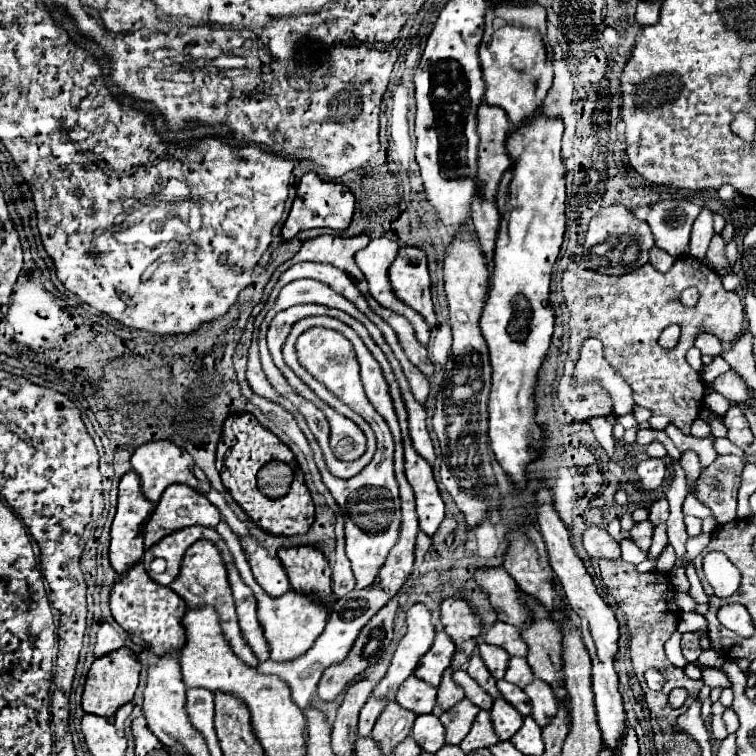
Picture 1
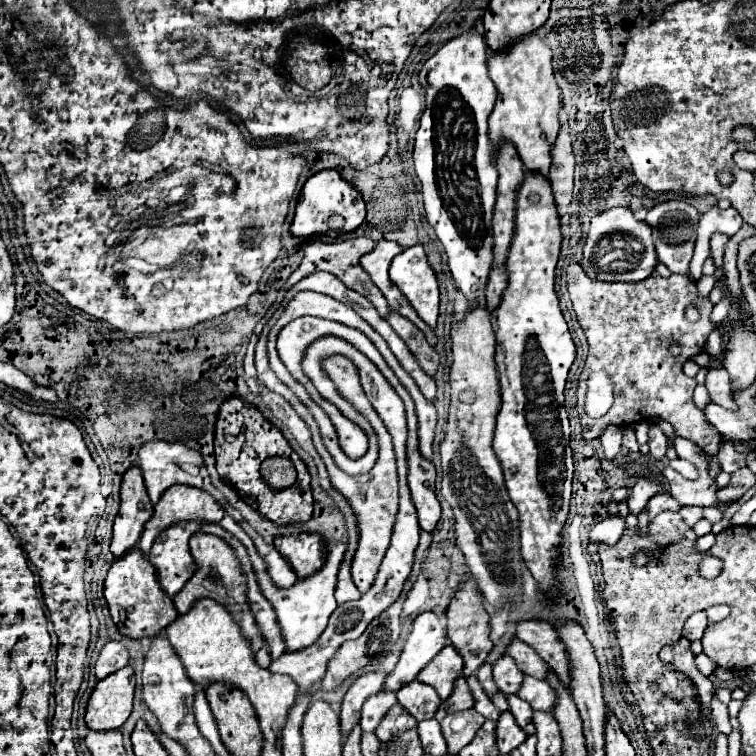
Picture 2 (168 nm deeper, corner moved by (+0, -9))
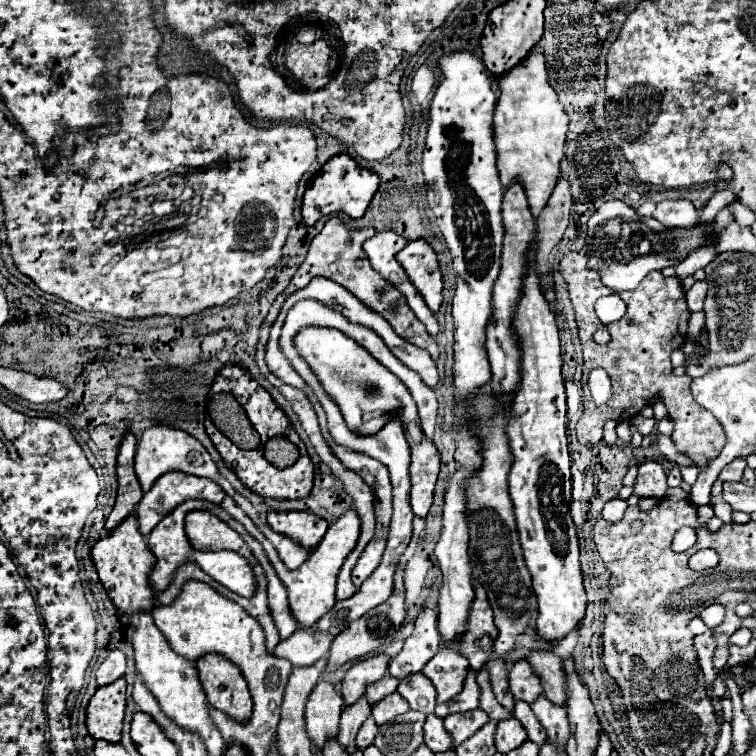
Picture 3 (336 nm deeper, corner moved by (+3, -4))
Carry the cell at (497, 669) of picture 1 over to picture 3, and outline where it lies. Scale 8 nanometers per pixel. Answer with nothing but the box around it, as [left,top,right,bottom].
[509,660,543,704]

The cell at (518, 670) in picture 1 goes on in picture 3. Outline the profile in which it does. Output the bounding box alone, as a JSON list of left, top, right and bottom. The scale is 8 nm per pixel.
[531,700,569,748]

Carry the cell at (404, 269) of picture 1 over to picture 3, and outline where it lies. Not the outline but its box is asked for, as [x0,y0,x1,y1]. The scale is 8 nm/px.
[397,240,443,312]

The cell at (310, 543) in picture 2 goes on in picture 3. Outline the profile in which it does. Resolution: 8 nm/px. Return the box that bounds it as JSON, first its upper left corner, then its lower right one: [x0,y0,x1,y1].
[267,510,327,548]

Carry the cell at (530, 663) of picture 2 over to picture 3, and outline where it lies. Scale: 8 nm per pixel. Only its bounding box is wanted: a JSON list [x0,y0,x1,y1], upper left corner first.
[527,652,567,706]

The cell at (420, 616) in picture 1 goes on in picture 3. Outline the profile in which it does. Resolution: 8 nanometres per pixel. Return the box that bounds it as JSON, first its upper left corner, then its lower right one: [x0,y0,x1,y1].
[389,608,441,678]

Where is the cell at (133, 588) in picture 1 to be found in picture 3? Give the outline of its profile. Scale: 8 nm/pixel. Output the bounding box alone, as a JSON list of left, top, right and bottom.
[91,514,155,612]

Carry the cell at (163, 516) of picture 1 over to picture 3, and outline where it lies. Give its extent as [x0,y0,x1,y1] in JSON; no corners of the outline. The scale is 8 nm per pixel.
[137,472,225,538]

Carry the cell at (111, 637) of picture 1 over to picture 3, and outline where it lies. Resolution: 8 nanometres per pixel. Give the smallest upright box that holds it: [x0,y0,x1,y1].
[97,650,125,686]

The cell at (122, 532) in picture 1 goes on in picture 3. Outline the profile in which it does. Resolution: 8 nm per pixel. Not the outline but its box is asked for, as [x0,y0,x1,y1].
[105,432,143,530]

